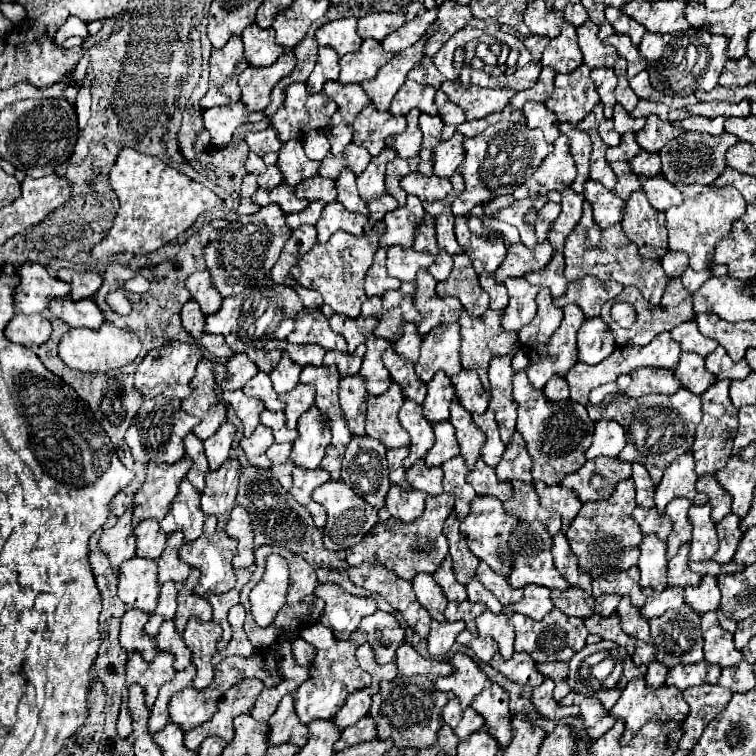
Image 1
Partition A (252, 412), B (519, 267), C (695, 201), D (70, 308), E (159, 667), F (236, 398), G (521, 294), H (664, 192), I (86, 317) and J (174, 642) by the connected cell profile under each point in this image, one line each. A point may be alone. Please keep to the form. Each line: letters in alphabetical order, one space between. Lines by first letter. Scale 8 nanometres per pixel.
A F
B
C
D I
E
G
H
J

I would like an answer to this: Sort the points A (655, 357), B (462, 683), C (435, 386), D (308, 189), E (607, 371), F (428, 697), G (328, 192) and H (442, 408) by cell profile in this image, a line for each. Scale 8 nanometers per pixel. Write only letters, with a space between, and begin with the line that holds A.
A E
B
C H
D G
F

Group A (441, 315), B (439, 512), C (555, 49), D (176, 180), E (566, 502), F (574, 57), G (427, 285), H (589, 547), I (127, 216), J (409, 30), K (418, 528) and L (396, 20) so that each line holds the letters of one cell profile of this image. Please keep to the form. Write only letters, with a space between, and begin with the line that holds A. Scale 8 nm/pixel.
A G
B K
C F
D I
E
H
J
L

